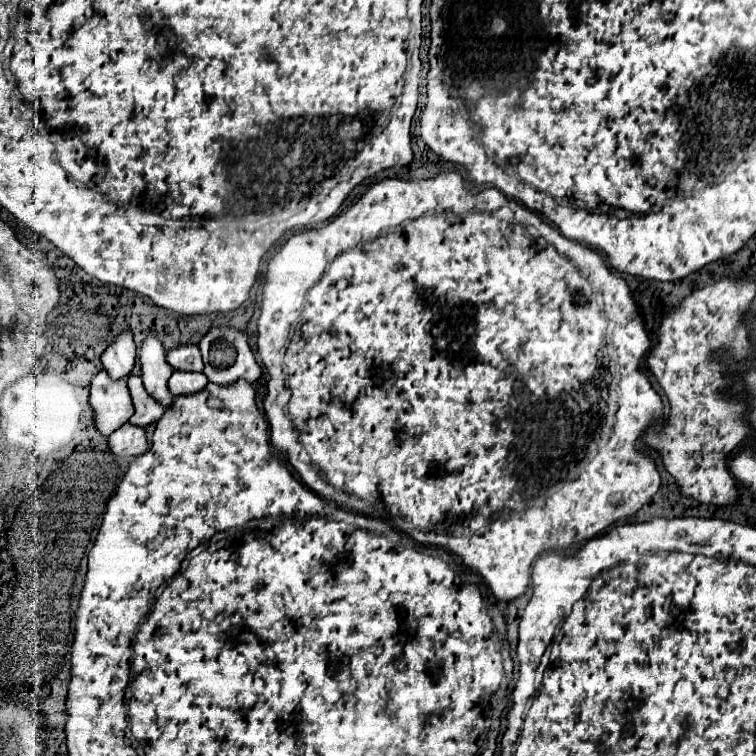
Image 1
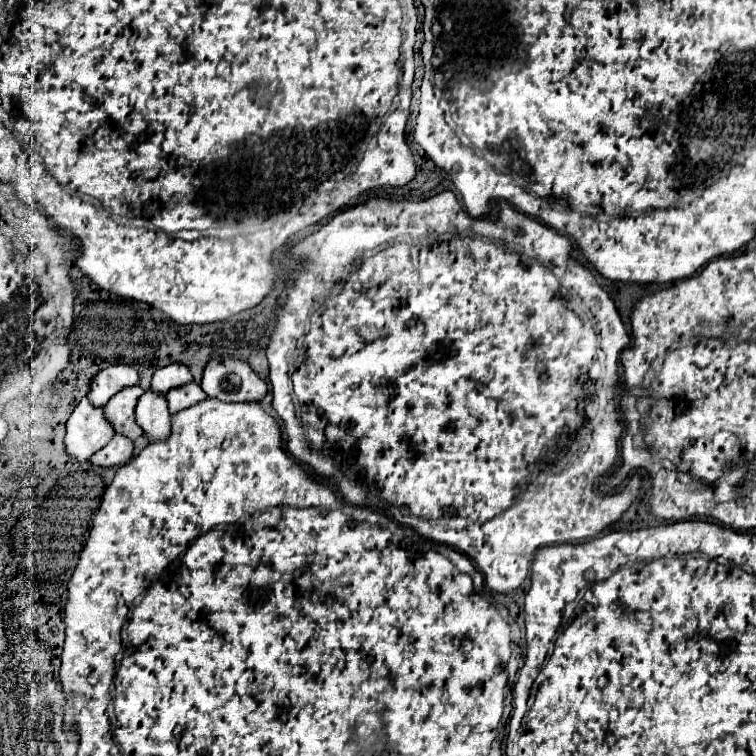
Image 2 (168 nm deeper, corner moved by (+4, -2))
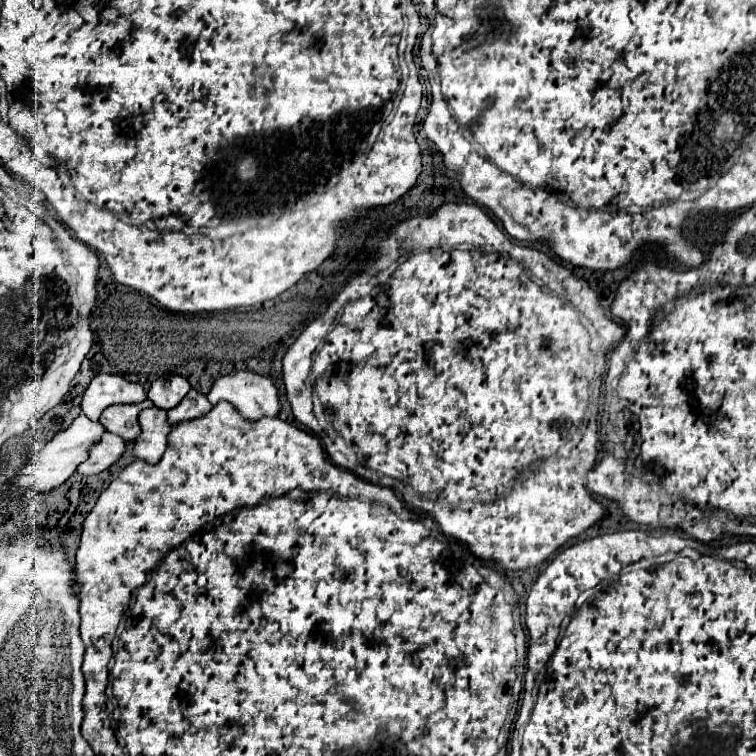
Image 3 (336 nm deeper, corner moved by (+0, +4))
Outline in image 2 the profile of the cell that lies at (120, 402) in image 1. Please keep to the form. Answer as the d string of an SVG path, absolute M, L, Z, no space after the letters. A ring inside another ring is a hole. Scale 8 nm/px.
M83 398L71 418L67 420L65 452L73 460L89 460L97 450L101 450L113 438L113 426L105 422L103 410L93 410L89 400Z

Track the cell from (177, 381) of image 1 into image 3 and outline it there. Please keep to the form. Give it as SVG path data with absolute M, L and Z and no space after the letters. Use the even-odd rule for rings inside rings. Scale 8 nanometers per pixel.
M191 390L185 400L181 400L181 404L177 404L177 408L171 408L167 412L169 416L169 422L171 424L177 424L177 422L183 422L183 420L193 420L193 418L199 418L203 416L205 412L209 412L213 406L209 404L207 396L197 392L197 390Z

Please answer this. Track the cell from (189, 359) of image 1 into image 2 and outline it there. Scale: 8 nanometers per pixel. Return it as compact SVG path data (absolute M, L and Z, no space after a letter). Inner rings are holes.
M169 364L163 370L157 370L151 380L151 392L157 396L165 396L171 388L179 388L193 382L193 376L183 364Z

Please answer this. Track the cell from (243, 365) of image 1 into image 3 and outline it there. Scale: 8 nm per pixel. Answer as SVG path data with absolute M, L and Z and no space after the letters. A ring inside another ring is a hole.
M239 370L237 374L217 378L207 398L211 404L217 404L219 400L231 402L241 412L241 416L249 420L257 420L261 416L277 416L281 408L273 382L267 376L251 370Z

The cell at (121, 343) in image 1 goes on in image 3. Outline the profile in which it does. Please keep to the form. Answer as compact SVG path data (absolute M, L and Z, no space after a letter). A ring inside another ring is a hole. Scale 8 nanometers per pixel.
M97 374L81 400L81 410L91 420L99 420L101 412L111 404L131 404L145 400L147 394L141 384L131 382L119 374Z

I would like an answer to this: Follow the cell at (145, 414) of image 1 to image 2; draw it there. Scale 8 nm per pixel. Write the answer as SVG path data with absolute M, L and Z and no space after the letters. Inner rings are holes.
M131 386L129 390L121 390L105 404L105 420L113 426L117 434L127 436L129 440L137 440L141 436L141 428L135 424L135 406L141 398L141 386Z

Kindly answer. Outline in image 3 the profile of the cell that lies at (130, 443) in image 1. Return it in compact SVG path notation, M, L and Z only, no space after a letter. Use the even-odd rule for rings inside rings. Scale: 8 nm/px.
M105 432L103 438L93 446L93 452L89 452L89 458L77 468L79 474L91 476L91 474L99 474L103 470L107 470L111 464L115 464L121 454L125 452L127 444L125 440L121 440L121 436L115 436L111 432Z

